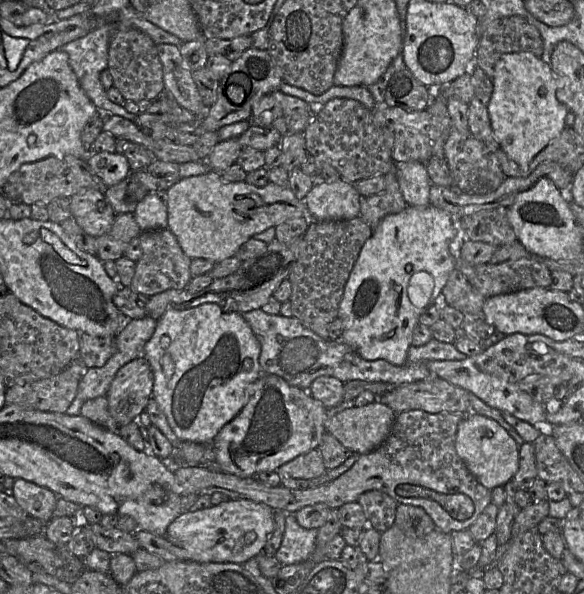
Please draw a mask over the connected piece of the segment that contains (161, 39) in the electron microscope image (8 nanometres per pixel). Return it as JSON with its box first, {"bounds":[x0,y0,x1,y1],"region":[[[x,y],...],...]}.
{"bounds":[60,18,183,122],"region":[[[132,18],[129,20],[117,20],[114,22],[102,23],[87,35],[66,43],[60,48],[60,50],[68,54],[70,67],[75,73],[82,90],[96,106],[97,111],[107,111],[113,115],[121,116],[134,122],[137,115],[129,113],[122,105],[111,102],[107,96],[107,91],[104,89],[100,81],[101,72],[108,66],[108,48],[111,37],[118,31],[128,29],[139,29],[149,35],[157,45],[173,44],[180,46],[183,43],[182,41],[167,35],[157,28],[154,23],[148,20]]]}

